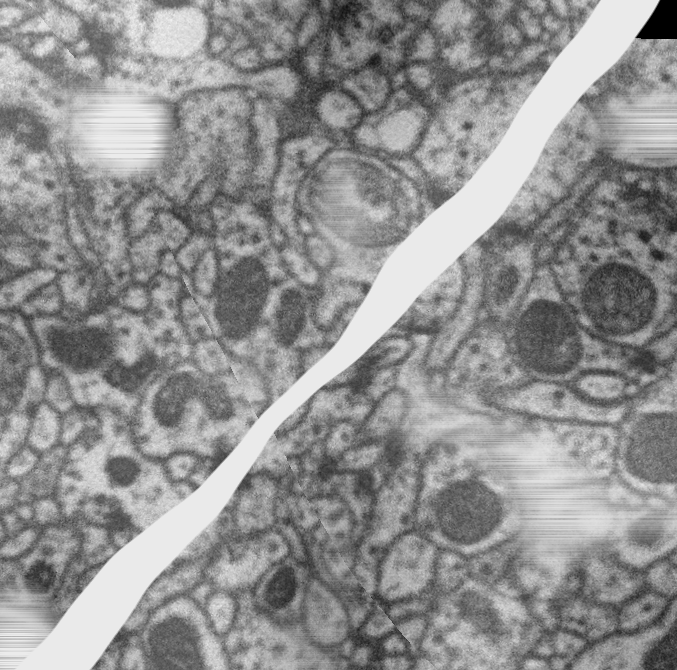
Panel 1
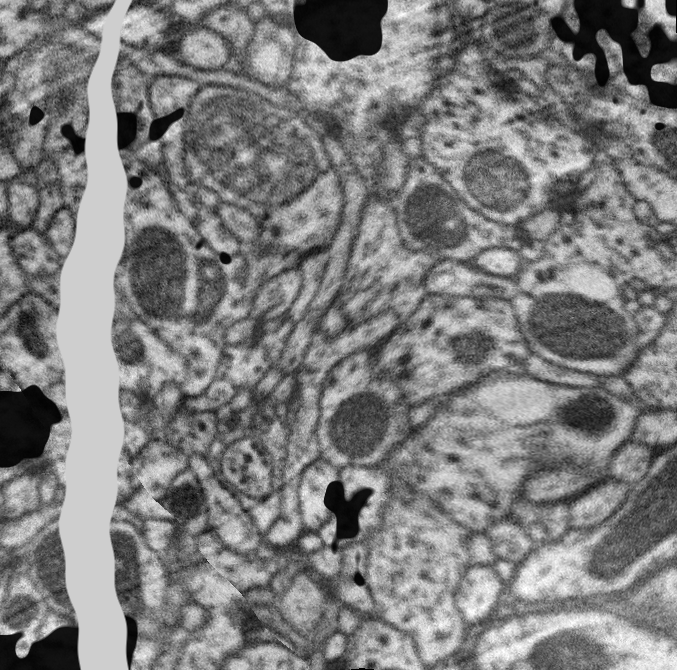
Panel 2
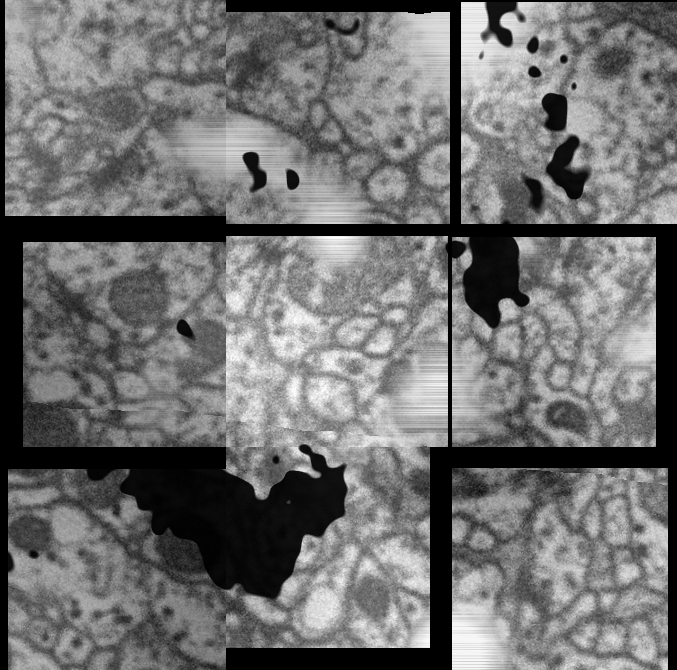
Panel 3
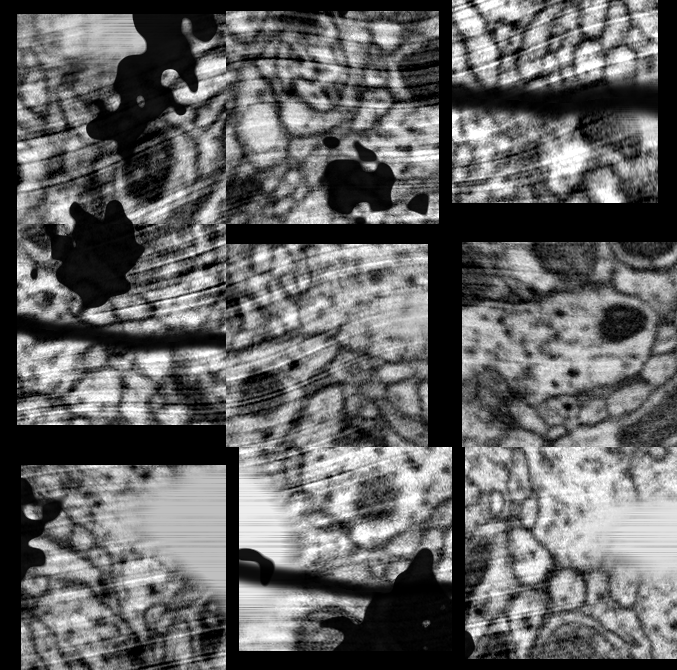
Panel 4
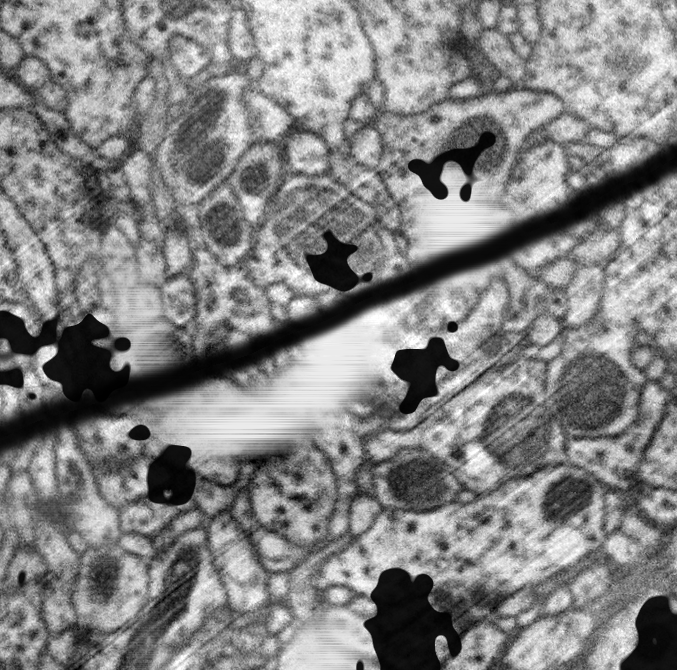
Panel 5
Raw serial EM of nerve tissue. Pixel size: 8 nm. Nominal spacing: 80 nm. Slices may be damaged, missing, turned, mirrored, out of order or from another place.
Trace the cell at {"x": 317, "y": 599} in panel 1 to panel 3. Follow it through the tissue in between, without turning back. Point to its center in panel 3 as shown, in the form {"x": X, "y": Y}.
{"x": 323, "y": 606}

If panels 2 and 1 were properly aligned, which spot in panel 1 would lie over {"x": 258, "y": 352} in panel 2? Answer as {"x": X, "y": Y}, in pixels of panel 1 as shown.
{"x": 357, "y": 401}

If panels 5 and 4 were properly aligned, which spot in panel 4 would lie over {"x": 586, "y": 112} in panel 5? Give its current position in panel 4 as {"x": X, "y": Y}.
{"x": 360, "y": 350}

